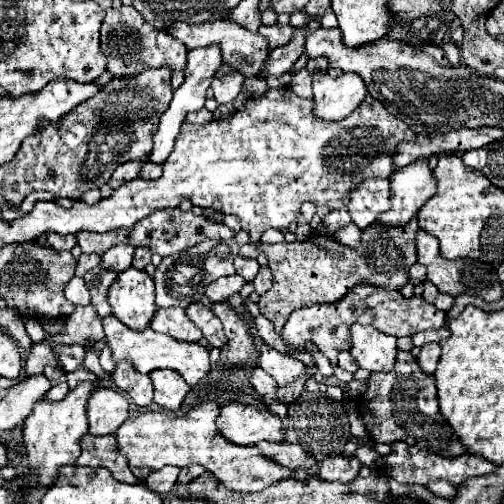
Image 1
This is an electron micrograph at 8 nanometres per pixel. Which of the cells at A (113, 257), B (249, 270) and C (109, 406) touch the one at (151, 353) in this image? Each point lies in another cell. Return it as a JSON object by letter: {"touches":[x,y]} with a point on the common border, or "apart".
{"A":"apart","B":"apart","C":"apart"}

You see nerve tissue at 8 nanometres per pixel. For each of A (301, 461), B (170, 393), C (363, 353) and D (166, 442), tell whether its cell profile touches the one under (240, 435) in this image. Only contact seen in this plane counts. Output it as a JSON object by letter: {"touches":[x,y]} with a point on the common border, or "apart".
{"A":{"touches":[268,441]},"B":"apart","C":"apart","D":{"touches":[224,437]}}

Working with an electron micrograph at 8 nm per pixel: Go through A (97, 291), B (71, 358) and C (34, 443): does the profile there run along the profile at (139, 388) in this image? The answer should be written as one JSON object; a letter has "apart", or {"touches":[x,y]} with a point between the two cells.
{"A":"apart","B":"apart","C":"apart"}

